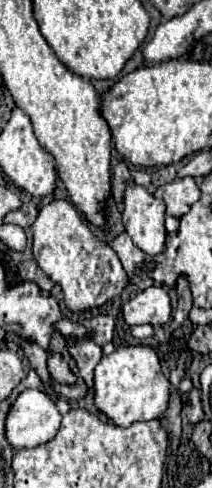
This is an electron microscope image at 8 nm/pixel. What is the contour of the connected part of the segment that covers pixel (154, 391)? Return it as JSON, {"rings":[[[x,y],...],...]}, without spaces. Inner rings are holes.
{"rings":[[[123,346],[113,354],[101,358],[95,368],[93,400],[97,410],[101,410],[115,426],[131,426],[133,422],[159,418],[169,400],[169,380],[161,372],[159,358],[149,346]]]}

